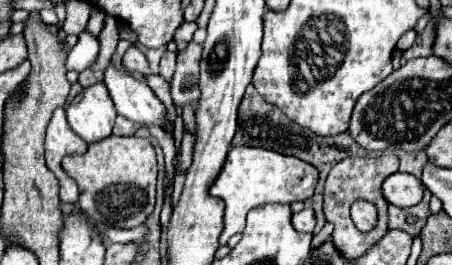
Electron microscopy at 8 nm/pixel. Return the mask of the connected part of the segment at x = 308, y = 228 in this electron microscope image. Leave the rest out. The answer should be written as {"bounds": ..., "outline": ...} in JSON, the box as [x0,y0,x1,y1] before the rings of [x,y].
{"bounds":[293,206,315,232],"outline":[[[305,206],[301,212],[293,214],[293,226],[299,232],[313,232],[315,228],[315,212],[311,206]]]}

